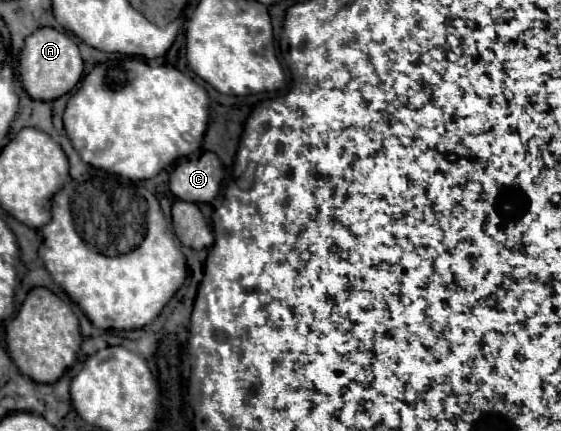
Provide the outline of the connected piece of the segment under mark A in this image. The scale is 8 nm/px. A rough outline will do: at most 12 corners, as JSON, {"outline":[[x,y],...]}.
{"outline":[[36,29],[20,53],[32,99],[54,101],[82,79],[78,45]]}

